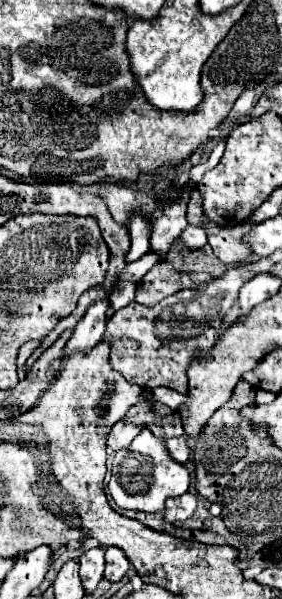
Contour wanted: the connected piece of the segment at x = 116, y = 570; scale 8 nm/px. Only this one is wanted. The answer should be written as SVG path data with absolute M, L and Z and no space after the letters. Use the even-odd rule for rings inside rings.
M105 548L105 572L103 578L109 582L119 582L129 570L129 560L117 548Z

